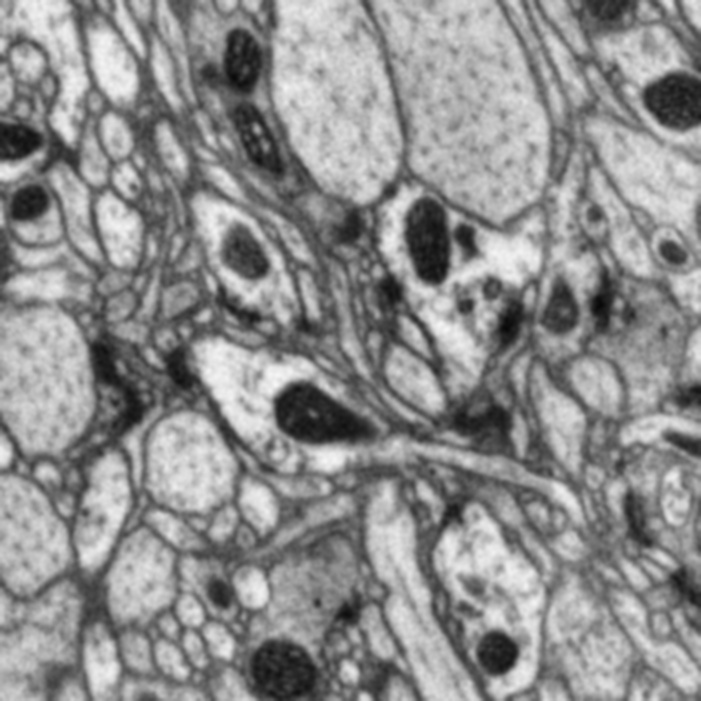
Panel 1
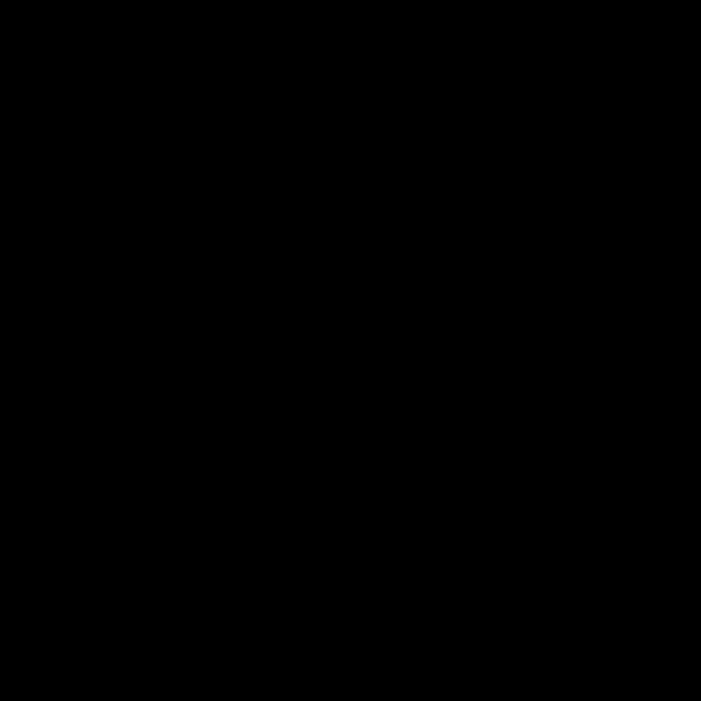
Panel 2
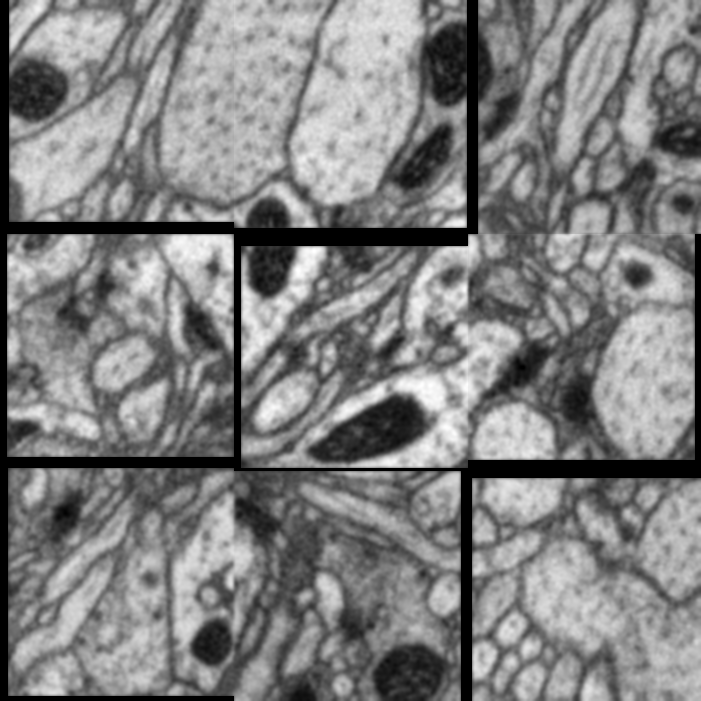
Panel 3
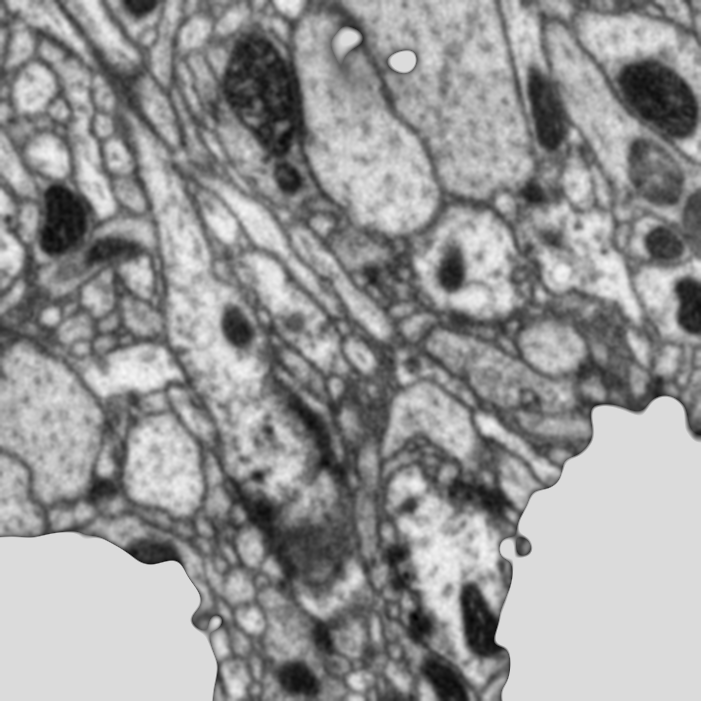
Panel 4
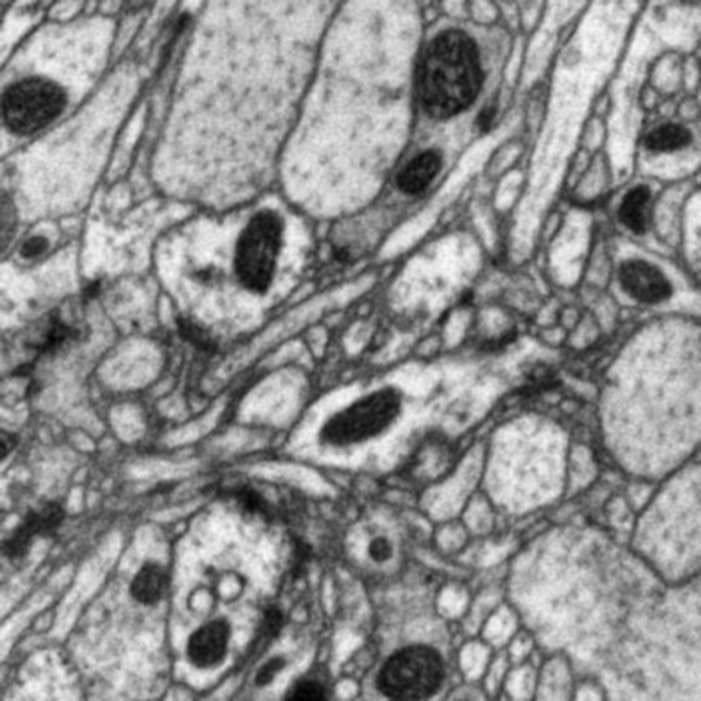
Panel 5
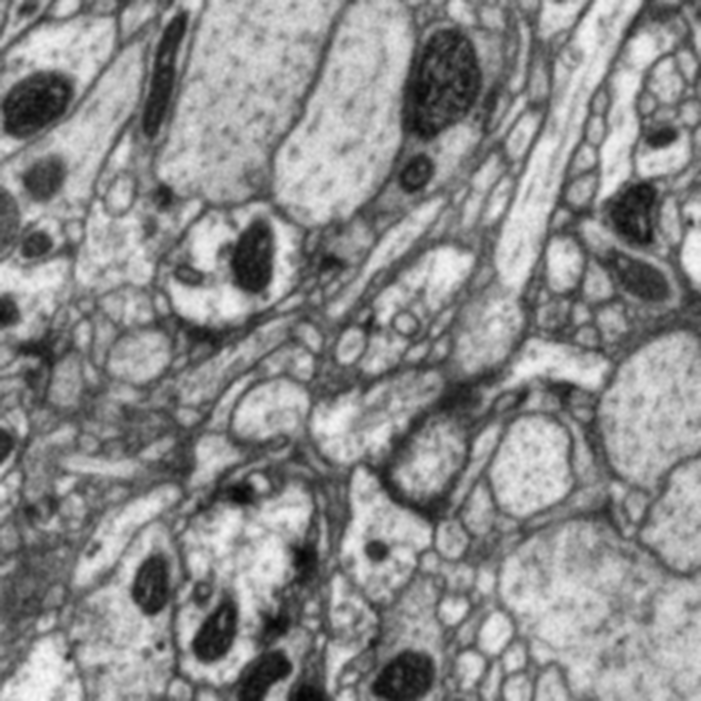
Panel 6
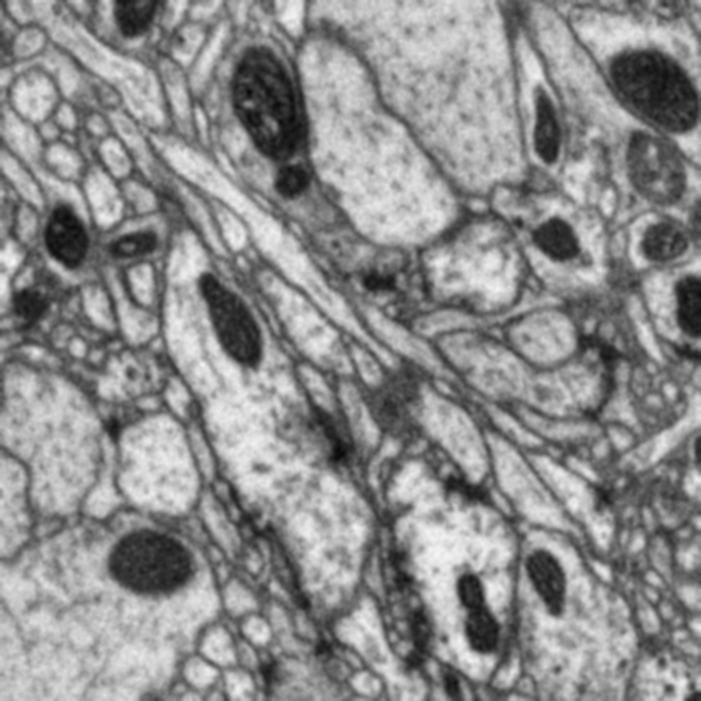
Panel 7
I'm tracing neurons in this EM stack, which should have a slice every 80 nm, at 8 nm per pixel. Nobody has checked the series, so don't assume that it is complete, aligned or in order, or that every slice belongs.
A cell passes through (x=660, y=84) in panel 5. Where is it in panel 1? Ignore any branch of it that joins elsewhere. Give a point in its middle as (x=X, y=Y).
(x=27, y=63)

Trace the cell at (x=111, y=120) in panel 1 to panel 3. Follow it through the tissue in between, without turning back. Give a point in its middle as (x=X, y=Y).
(x=603, y=133)

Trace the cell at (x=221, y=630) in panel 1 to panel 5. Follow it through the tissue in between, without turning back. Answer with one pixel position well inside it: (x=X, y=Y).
(x=474, y=656)

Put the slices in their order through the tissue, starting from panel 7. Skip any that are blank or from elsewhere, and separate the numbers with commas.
7, 4, 6, 5, 3, 1

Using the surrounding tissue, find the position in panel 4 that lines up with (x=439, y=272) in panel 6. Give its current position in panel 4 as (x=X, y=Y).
(x=261, y=272)

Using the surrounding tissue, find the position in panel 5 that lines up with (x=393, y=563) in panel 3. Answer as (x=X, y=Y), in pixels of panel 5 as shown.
(x=400, y=560)

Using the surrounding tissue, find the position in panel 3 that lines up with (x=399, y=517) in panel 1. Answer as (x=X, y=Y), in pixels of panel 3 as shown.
(x=294, y=520)

